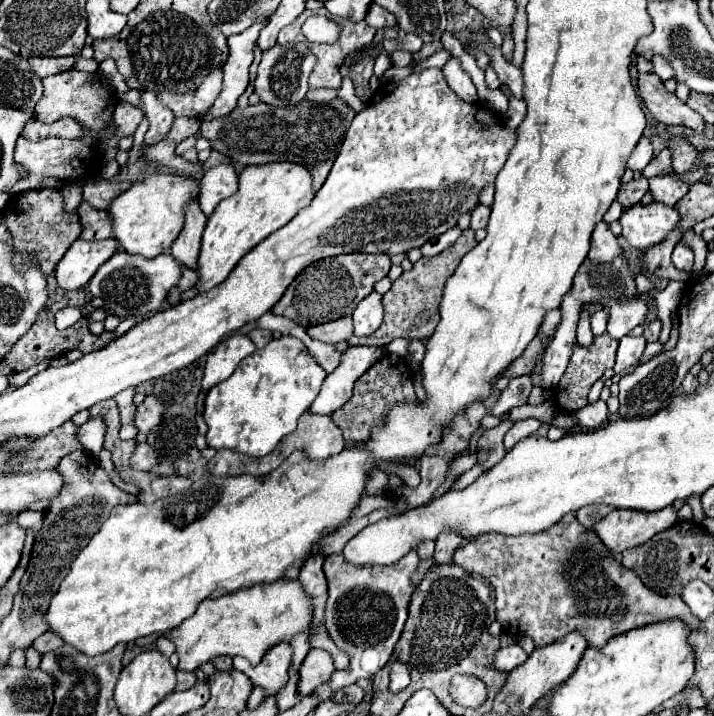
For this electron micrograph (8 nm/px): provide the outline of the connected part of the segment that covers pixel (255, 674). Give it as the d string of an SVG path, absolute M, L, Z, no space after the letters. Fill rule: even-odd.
M276 643L268 649L262 661L254 667L244 657L234 657L234 667L248 675L254 685L266 689L266 695L276 695L276 691L288 681L288 667L292 661L292 647L288 643Z

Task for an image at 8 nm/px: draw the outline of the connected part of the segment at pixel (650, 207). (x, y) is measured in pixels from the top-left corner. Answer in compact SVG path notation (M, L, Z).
M648 203L648 205L634 205L626 209L620 217L622 225L622 237L636 249L644 251L652 243L658 243L672 231L676 225L676 219L680 219L674 211L674 207L668 207L664 203Z

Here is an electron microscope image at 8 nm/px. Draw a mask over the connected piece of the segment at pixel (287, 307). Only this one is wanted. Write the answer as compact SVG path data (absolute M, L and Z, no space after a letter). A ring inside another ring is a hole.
M350 253L316 261L294 279L294 283L286 289L284 297L272 307L272 313L288 317L306 329L312 325L352 315L356 305L374 291L376 281L386 277L388 271L390 271L388 255Z

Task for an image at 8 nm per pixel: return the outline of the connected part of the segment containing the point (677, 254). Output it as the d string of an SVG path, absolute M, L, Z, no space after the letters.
M676 243L674 247L674 253L672 253L672 263L676 269L684 269L684 271L690 271L692 269L692 261L694 261L694 253L692 249L686 245L686 243Z

